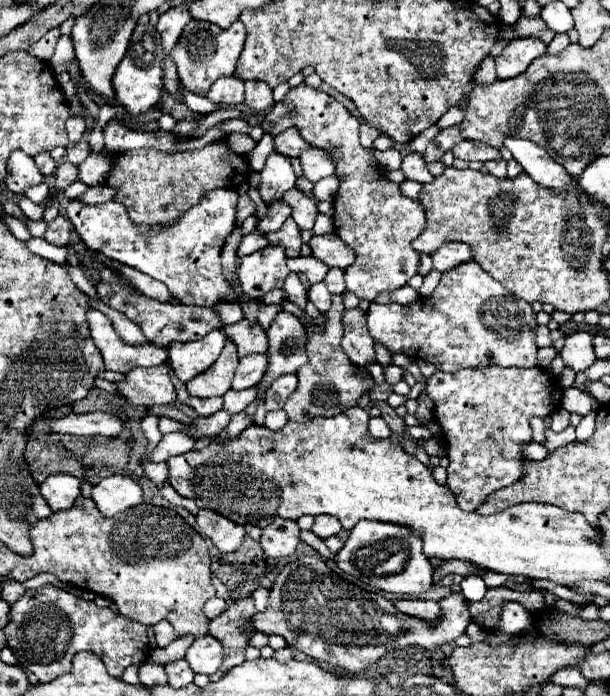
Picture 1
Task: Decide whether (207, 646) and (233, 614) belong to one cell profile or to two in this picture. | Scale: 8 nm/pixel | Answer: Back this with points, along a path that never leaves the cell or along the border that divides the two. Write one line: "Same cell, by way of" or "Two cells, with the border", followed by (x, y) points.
Two cells, with the border (209, 634), (217, 638), (224, 648), (224, 660), (222, 661), (221, 669), (210, 677)

